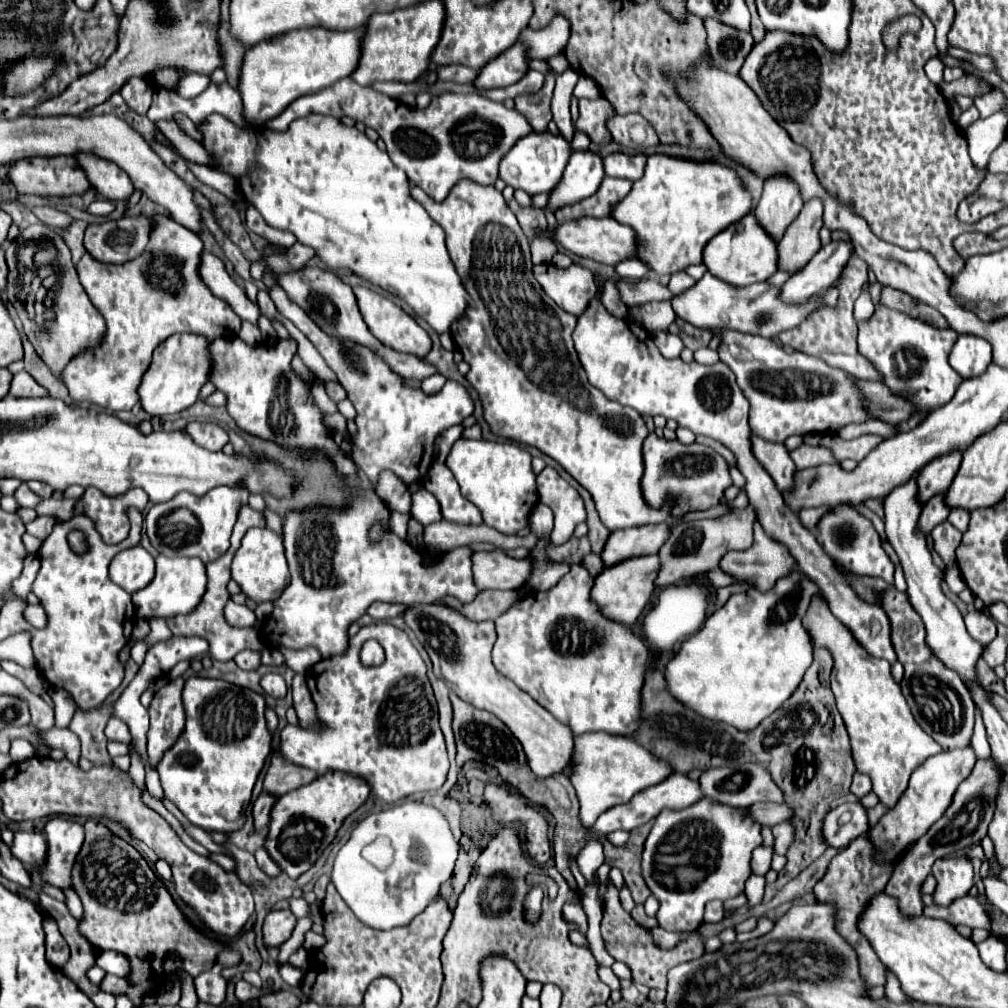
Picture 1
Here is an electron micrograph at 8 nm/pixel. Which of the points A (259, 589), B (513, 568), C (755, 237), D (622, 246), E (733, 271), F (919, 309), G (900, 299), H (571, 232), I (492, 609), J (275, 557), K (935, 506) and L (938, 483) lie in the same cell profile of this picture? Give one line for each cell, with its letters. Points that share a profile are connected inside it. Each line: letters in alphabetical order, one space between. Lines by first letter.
A J
B
C E
D H
F G
I
K
L

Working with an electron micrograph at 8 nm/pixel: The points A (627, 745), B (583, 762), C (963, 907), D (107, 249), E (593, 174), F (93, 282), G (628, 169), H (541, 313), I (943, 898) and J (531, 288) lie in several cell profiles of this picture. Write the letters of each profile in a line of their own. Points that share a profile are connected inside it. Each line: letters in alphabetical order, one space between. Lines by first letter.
A B
C
D
E
F
G
H J
I

